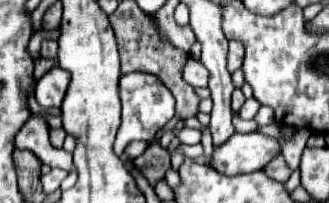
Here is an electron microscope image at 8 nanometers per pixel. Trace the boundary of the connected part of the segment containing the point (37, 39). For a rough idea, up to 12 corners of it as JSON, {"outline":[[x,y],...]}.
{"outline":[[58,30],[35,32],[28,44],[32,58],[39,57],[44,39],[56,40]]}

